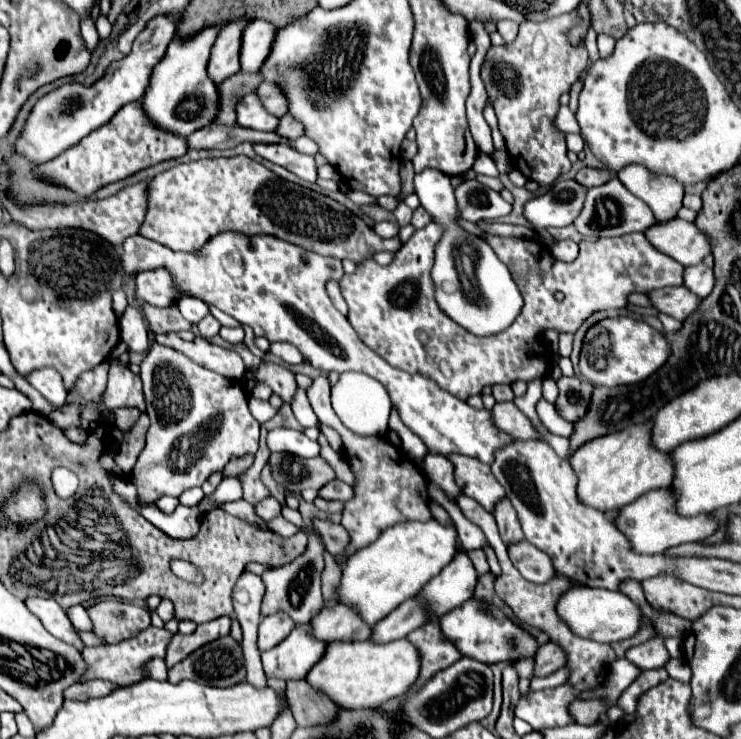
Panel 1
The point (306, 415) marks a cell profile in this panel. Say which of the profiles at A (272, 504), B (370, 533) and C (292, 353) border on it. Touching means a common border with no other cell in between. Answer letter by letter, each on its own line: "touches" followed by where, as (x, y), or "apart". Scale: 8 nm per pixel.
A: apart
B: touches (312, 409)
C: apart

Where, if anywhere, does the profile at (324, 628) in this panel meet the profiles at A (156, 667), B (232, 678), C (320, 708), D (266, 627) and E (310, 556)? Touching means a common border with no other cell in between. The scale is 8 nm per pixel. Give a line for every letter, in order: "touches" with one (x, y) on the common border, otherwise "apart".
A: apart
B: apart
C: apart
D: apart
E: touches (315, 614)

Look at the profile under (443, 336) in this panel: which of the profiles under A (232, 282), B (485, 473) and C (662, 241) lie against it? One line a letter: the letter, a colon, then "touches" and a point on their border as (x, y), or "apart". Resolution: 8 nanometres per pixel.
A: touches (396, 367)
B: apart
C: touches (662, 251)

